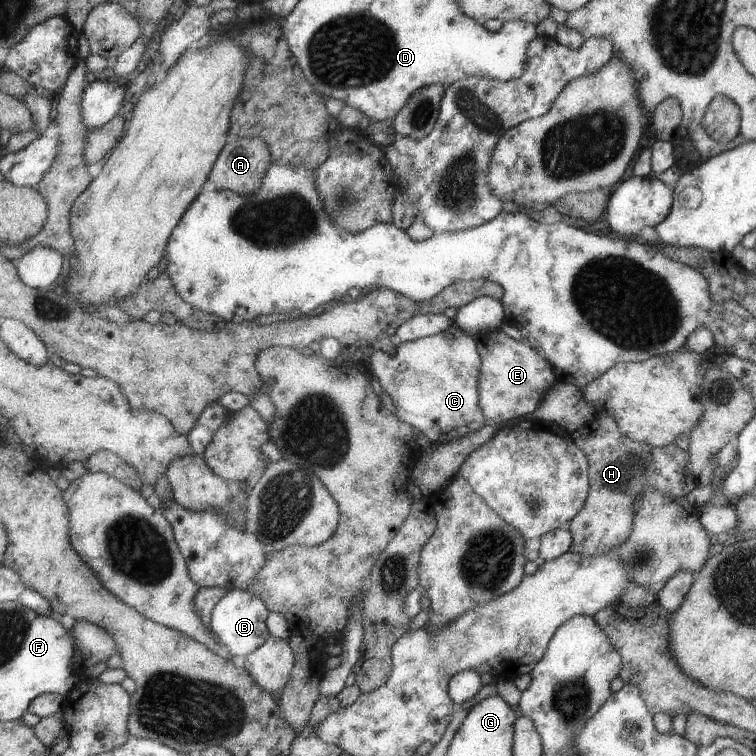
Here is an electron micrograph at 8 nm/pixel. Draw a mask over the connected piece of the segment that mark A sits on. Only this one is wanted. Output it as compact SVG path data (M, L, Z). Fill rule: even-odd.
M231 137L215 160L210 181L216 189L251 194L266 175L270 156L261 138Z

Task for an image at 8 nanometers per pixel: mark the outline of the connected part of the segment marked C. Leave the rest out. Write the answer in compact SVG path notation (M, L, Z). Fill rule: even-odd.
M454 324L438 334L399 342L394 354L374 350L369 373L393 402L399 420L420 431L430 442L451 442L485 424L478 406L478 371L481 354L475 337Z

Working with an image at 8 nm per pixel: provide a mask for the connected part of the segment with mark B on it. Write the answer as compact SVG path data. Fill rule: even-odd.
M230 588L220 600L211 608L210 630L219 640L230 655L248 656L254 652L267 639L266 619L270 611L263 604L262 600L255 598L251 592Z

